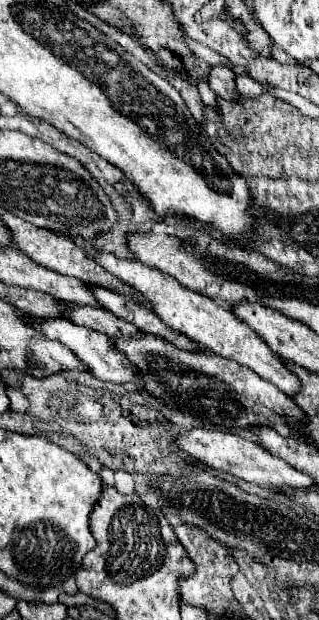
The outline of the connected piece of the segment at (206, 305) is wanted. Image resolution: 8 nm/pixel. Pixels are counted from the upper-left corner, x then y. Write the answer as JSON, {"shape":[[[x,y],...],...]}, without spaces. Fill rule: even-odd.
{"shape":[[[97,251],[93,253],[93,257],[109,273],[115,273],[115,277],[135,287],[137,291],[141,291],[149,299],[151,309],[159,313],[159,317],[163,317],[163,321],[167,321],[167,325],[171,325],[179,333],[191,337],[193,341],[199,341],[199,345],[207,347],[213,353],[219,353],[221,357],[231,357],[239,361],[241,365],[251,367],[259,377],[277,385],[287,397],[295,397],[299,393],[299,387],[301,387],[299,377],[291,373],[285,367],[285,361],[273,349],[269,349],[263,337],[257,331],[253,331],[247,323],[237,319],[229,307],[215,303],[209,297],[203,297],[201,293],[195,293],[179,285],[179,281],[175,281],[173,277],[163,277],[163,273],[157,273],[157,269],[143,265],[141,261],[123,261],[123,259],[111,257],[109,253],[97,253]]]}

